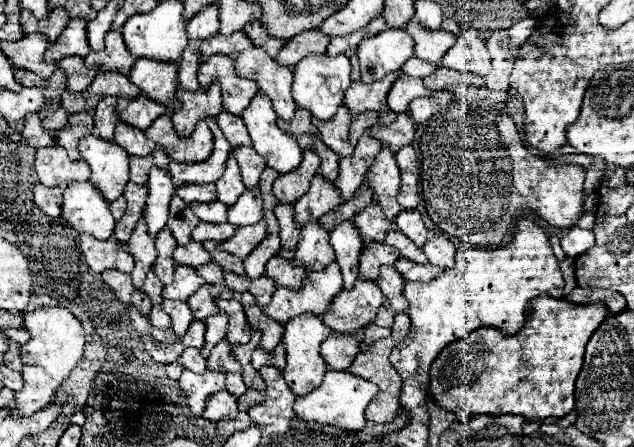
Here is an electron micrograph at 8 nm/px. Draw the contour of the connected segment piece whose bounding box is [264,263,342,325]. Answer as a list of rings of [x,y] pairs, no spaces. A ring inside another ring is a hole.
[[[332,263],[328,271],[320,271],[320,275],[308,275],[300,291],[274,291],[272,301],[264,307],[264,315],[282,325],[302,313],[322,317],[328,311],[332,299],[340,291],[342,291],[340,267]]]

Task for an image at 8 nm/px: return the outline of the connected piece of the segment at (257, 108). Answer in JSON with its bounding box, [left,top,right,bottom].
[242,93,302,175]

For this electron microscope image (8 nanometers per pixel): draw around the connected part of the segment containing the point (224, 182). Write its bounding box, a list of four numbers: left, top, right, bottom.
[216,157,244,205]

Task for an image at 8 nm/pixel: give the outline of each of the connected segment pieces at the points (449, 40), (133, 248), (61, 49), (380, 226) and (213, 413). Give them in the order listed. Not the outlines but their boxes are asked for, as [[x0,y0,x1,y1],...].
[[406,21,456,69],[128,219,156,289],[44,19,90,63],[352,201,396,249],[204,391,236,421]]

